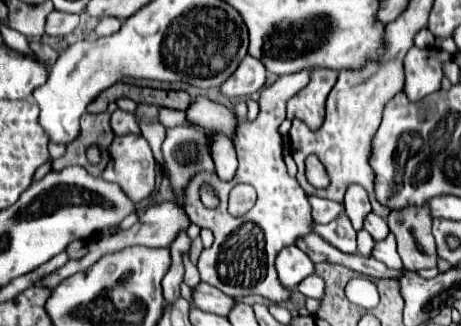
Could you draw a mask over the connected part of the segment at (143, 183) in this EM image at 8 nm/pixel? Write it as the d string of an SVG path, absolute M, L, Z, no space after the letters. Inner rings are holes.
M140 134L116 136L108 146L112 166L102 172L104 180L116 182L134 202L148 198L154 190L156 160L150 144Z

